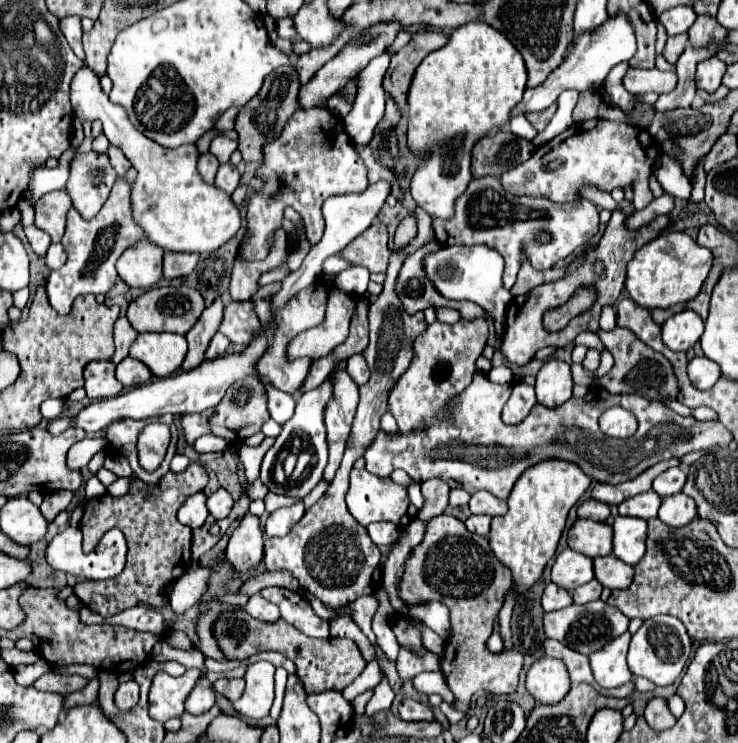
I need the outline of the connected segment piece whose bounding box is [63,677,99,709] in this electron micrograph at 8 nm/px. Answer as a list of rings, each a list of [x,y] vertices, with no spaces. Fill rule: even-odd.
[[[99,677],[91,679],[87,683],[87,687],[83,687],[81,691],[73,691],[73,693],[65,695],[63,707],[71,709],[71,707],[77,707],[77,705],[91,705],[97,699],[97,691],[99,691]]]

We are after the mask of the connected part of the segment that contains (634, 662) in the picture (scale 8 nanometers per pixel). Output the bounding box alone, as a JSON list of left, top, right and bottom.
[627,615,691,687]

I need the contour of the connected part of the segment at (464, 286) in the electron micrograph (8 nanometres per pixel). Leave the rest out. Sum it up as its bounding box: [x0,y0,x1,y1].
[425,245,513,333]

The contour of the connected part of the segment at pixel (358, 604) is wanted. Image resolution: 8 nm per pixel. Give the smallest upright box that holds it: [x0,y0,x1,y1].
[341,595,377,643]

